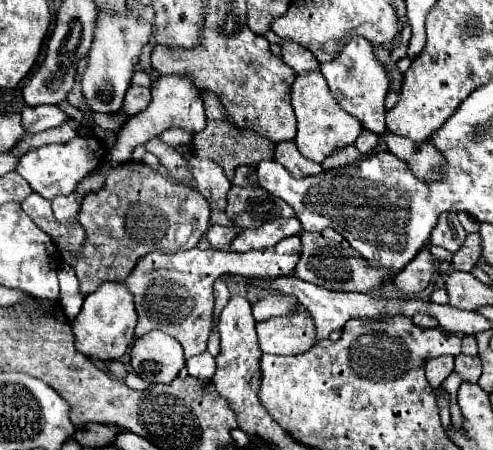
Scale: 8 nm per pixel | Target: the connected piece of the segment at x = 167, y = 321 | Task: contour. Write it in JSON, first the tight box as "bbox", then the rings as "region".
{"bbox":[125,238,301,358],"region":[[[283,238],[269,250],[259,252],[225,252],[225,250],[181,250],[175,254],[151,252],[139,260],[135,270],[125,280],[129,292],[135,300],[135,310],[139,316],[135,336],[149,330],[161,330],[181,342],[185,358],[205,352],[207,338],[213,328],[213,282],[223,274],[241,274],[245,278],[279,278],[291,274],[301,258],[301,238]]]}

